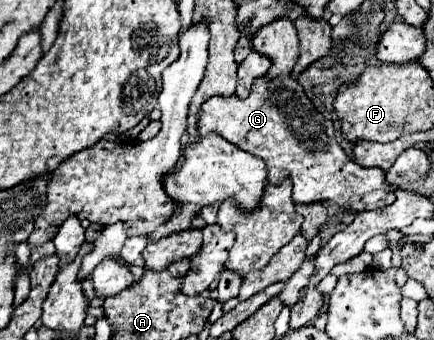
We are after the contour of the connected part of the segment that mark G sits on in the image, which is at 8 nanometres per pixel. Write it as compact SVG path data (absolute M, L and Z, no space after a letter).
M262 75L254 79L248 99L240 99L238 95L208 99L202 111L198 111L198 133L218 133L242 151L264 159L268 169L266 179L272 185L290 177L296 203L328 201L342 209L368 211L394 201L394 187L386 181L384 171L378 167L360 167L344 153L334 139L334 123L314 109L300 81L292 75L282 79L268 79L268 75Z

